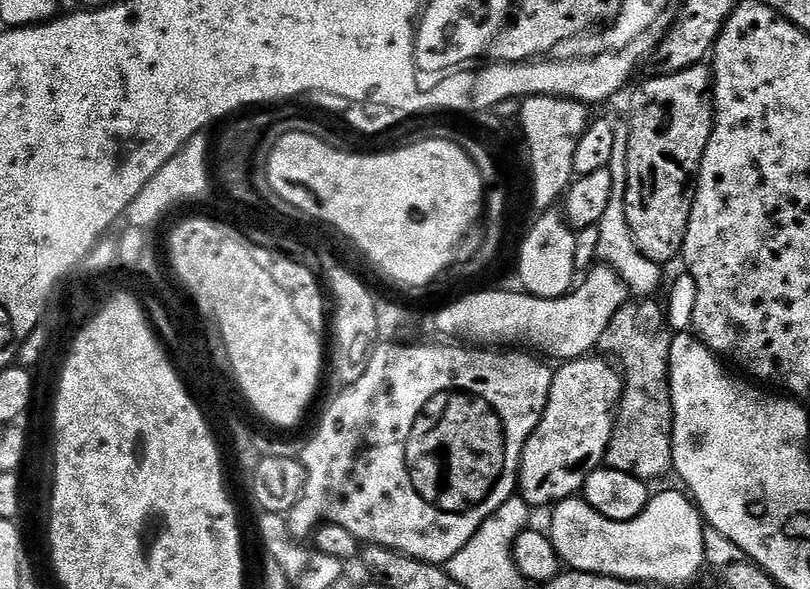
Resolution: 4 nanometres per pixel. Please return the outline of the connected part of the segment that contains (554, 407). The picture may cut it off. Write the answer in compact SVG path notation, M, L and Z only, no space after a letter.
M596 354L561 363L555 369L544 416L529 436L528 444L524 448L524 458L520 461L518 492L519 495L524 495L526 503L555 506L561 500L567 500L569 496L577 495L583 489L590 474L605 463L608 446L612 442L614 417L618 412L621 395L621 373L617 369L615 372L606 361L599 360Z

